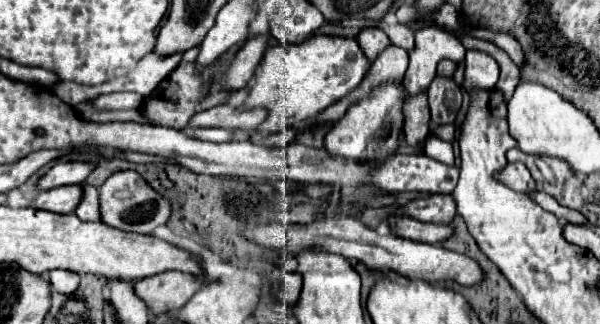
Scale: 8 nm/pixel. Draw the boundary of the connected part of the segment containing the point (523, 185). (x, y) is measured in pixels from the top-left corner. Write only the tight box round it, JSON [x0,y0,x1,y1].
[495,162,535,194]

